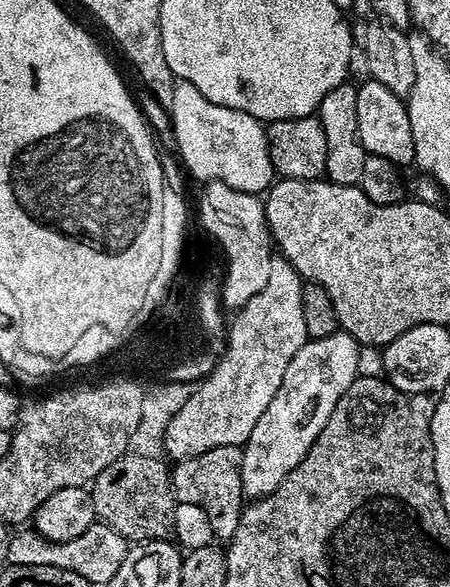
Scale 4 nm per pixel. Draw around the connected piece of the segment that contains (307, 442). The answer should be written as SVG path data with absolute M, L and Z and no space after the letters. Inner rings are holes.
M339 329L327 338L310 338L295 353L279 390L242 448L241 482L246 498L260 499L275 491L306 457L335 405L358 376L359 349L357 340Z

